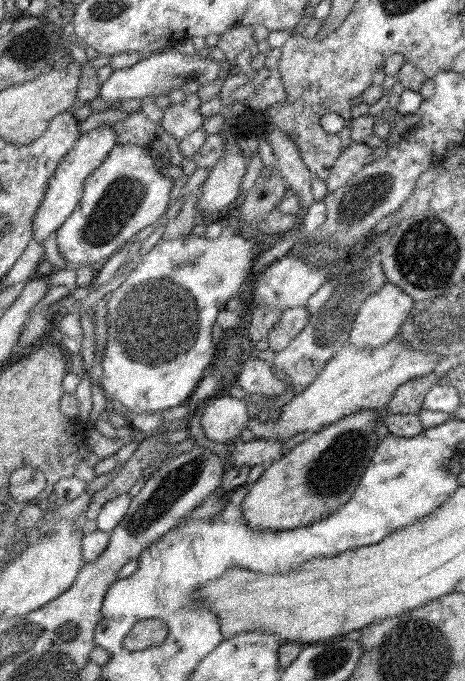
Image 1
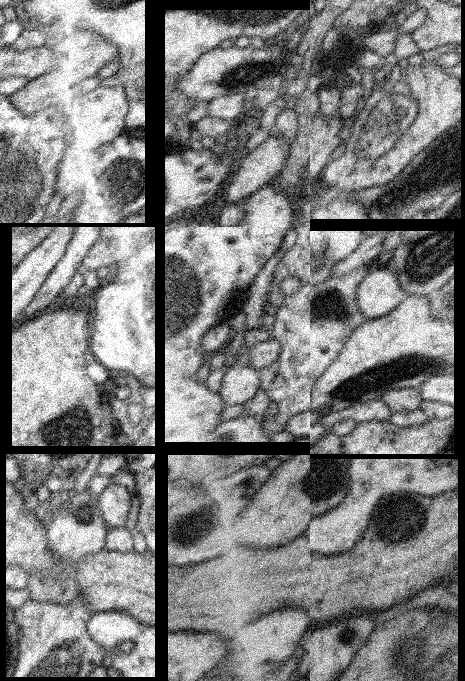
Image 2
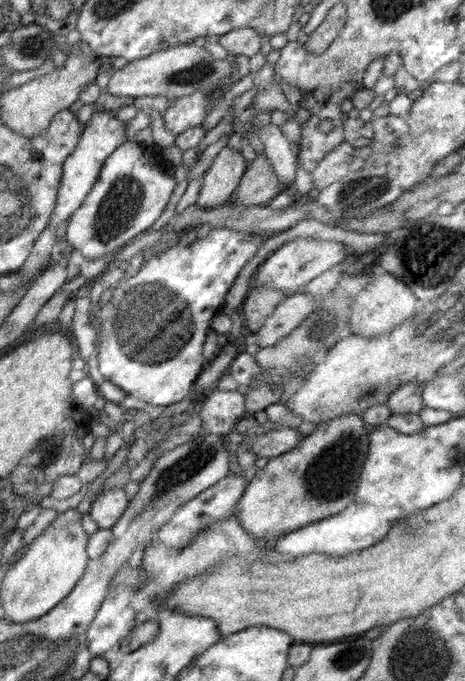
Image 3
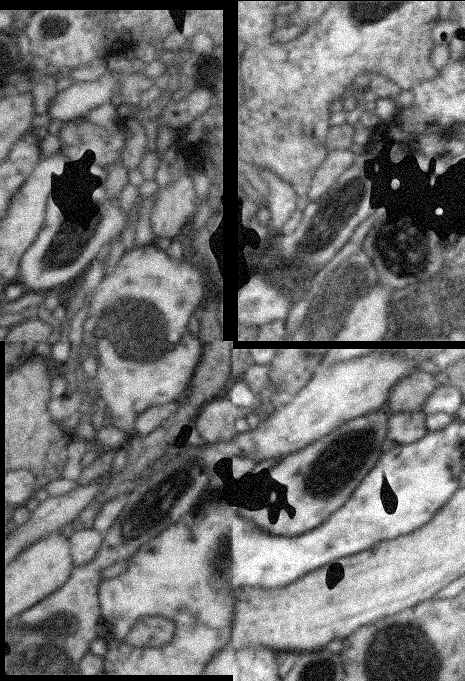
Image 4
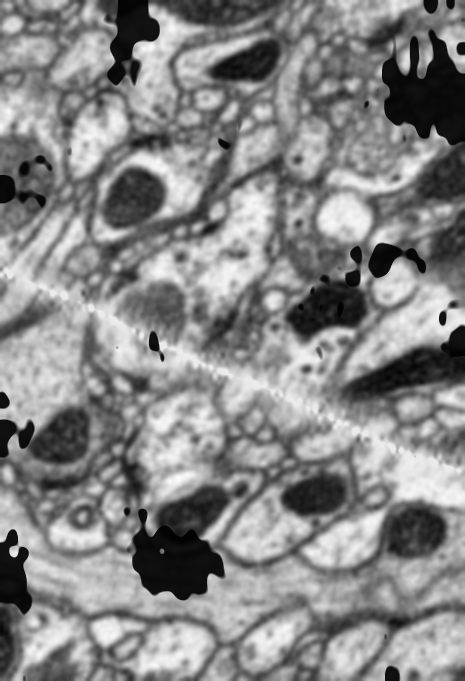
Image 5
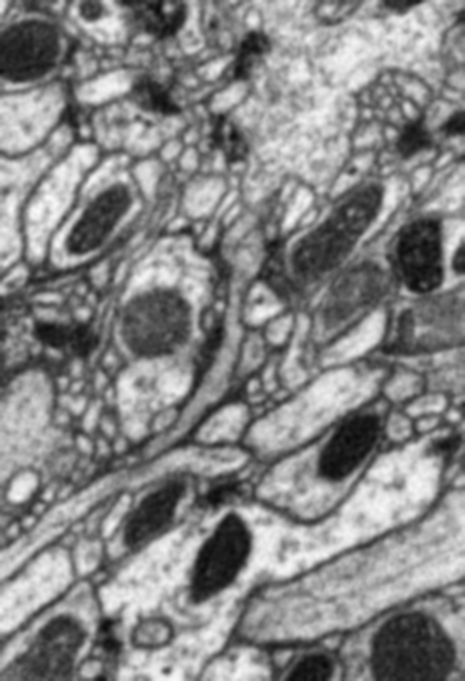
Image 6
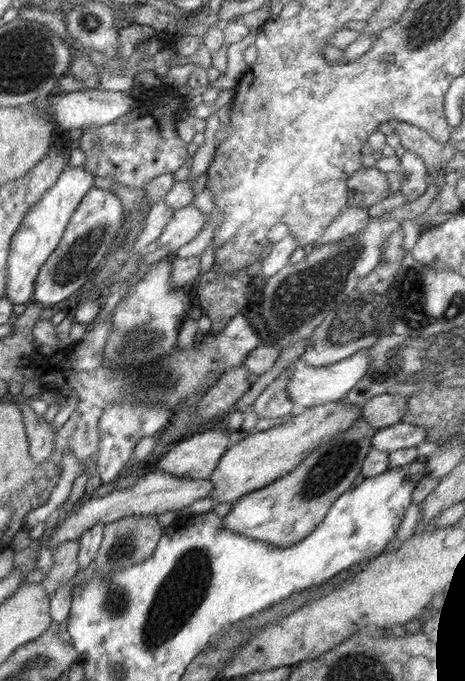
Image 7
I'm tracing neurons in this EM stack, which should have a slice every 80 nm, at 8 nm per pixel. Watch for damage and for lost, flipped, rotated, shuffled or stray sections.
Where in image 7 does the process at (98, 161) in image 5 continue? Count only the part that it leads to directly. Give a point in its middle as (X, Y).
(42, 228)

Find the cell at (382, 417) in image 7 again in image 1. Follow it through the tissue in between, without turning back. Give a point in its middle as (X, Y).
(407, 399)

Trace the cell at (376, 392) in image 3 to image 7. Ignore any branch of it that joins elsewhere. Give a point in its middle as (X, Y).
(262, 458)

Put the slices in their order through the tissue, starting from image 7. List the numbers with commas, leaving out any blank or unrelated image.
7, 6, 4, 1, 3, 2, 5

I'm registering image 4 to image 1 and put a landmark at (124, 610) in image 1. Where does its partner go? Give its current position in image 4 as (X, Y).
(123, 607)

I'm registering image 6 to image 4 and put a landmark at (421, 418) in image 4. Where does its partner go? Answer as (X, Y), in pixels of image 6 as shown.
(413, 417)

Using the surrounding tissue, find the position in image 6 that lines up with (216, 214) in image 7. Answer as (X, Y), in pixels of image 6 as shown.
(224, 185)

